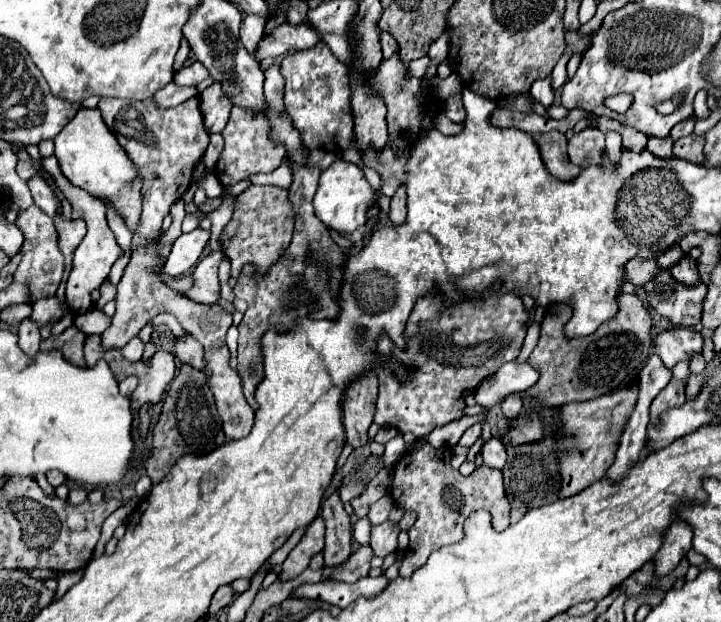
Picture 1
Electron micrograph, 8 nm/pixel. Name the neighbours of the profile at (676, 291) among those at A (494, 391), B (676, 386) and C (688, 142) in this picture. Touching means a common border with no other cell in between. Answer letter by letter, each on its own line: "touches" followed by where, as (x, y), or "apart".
A: apart
B: apart
C: apart

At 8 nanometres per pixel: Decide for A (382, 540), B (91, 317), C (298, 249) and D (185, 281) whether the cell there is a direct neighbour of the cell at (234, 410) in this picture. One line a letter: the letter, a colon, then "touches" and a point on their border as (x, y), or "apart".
A: apart
B: touches (107, 327)
C: touches (243, 393)
D: touches (163, 282)

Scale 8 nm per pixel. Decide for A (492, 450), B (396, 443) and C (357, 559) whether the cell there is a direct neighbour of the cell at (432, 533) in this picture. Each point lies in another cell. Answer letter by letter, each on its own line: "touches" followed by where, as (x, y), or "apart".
A: touches (491, 468)
B: touches (398, 460)
C: apart

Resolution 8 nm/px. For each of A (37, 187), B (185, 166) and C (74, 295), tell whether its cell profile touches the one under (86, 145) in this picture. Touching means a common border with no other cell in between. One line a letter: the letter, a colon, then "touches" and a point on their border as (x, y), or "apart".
A: apart
B: touches (131, 160)
C: touches (72, 184)

